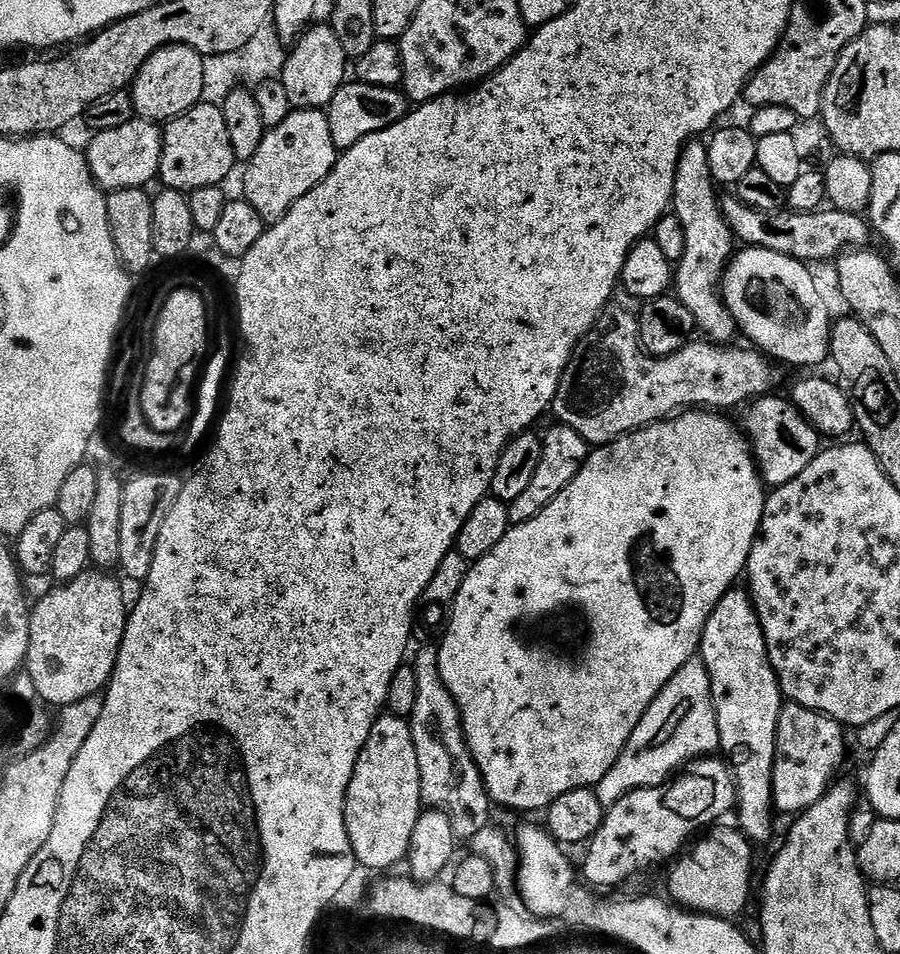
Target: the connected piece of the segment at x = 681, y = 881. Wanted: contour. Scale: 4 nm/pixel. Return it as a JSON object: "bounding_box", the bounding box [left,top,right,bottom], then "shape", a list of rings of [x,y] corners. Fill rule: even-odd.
{"bounding_box":[668,825,754,919],"shape":[[[715,825],[690,852],[681,855],[668,876],[669,899],[689,911],[737,919],[746,908],[752,892],[754,851],[751,840],[737,827]]]}

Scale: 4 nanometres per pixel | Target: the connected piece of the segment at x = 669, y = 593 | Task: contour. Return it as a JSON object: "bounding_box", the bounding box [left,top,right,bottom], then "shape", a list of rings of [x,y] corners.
{"bounding_box":[438,410,766,812],"shape":[[[684,410],[667,420],[660,420],[657,424],[648,424],[637,432],[620,436],[610,444],[593,447],[589,451],[582,470],[578,470],[574,482],[570,482],[570,486],[566,486],[566,490],[562,490],[562,494],[558,494],[558,498],[554,498],[554,502],[550,502],[550,506],[546,506],[546,510],[542,510],[542,514],[538,514],[538,518],[530,518],[530,522],[525,524],[513,524],[508,529],[506,538],[502,538],[502,542],[498,542],[498,546],[494,546],[494,550],[490,550],[490,554],[486,554],[486,558],[475,561],[469,567],[466,582],[462,582],[462,590],[458,590],[458,598],[452,604],[452,614],[446,625],[446,631],[443,633],[443,635],[445,634],[444,641],[440,640],[438,644],[441,678],[445,686],[455,696],[457,706],[460,707],[469,750],[484,776],[485,786],[488,788],[488,795],[491,796],[493,805],[501,804],[502,807],[513,808],[516,812],[536,812],[539,808],[540,811],[546,810],[555,800],[562,798],[562,794],[570,794],[570,790],[595,788],[596,785],[600,784],[602,778],[606,778],[610,766],[614,766],[614,762],[618,762],[630,734],[634,734],[638,722],[644,717],[646,710],[654,702],[654,698],[658,698],[658,694],[666,686],[666,682],[670,682],[670,678],[674,678],[674,674],[678,674],[678,670],[682,670],[682,666],[687,660],[693,659],[697,655],[704,627],[714,610],[714,606],[718,606],[722,597],[739,581],[736,579],[739,576],[741,579],[745,575],[752,547],[760,532],[766,499],[766,485],[760,476],[759,468],[756,467],[756,457],[752,454],[745,433],[737,425],[736,429],[724,416],[727,415],[716,410]]]}

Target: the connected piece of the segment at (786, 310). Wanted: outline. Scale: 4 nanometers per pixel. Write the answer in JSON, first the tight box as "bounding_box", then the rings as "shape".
{"bounding_box":[722,246,832,370],"shape":[[[746,246],[740,251],[733,255],[722,281],[724,304],[735,318],[737,325],[753,340],[751,343],[773,361],[781,365],[793,364],[796,368],[808,368],[804,370],[819,369],[816,367],[823,360],[825,363],[831,353],[832,319],[815,288],[816,280],[811,276],[809,267],[801,260],[762,247]]]}

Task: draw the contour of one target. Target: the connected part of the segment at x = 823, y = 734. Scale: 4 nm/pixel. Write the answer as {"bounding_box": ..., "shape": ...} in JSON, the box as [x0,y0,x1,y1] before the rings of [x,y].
{"bounding_box":[772,702,848,814],"shape":[[[791,702],[785,703],[783,710],[780,711],[780,721],[778,722],[778,746],[776,747],[774,786],[772,787],[772,798],[777,813],[799,814],[810,806],[814,806],[814,802],[818,802],[828,793],[828,789],[837,779],[836,771],[843,766],[844,755],[848,752],[844,732],[846,733],[845,725],[839,724],[837,720],[826,714],[806,710],[806,706],[798,706]]]}

